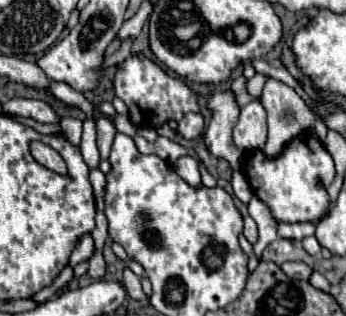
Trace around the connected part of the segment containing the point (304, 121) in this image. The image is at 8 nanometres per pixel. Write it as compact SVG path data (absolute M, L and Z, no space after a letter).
M268 77L260 101L268 113L268 141L264 145L268 157L276 157L296 135L314 129L314 114L296 91L282 81Z

